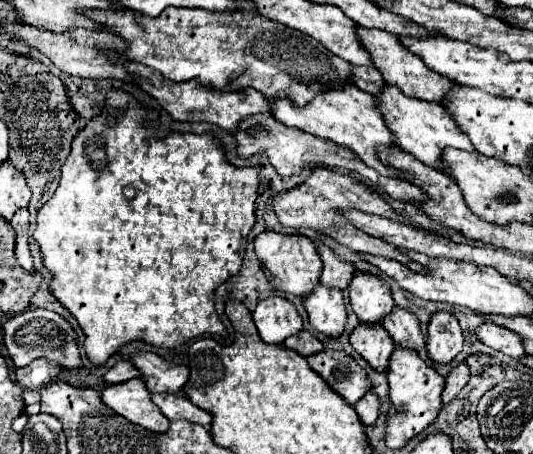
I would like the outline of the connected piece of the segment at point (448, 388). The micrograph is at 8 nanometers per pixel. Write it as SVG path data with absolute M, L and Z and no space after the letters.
M461 361L457 367L453 367L445 379L445 389L443 389L443 403L447 405L467 383L469 379L469 367L465 361Z

